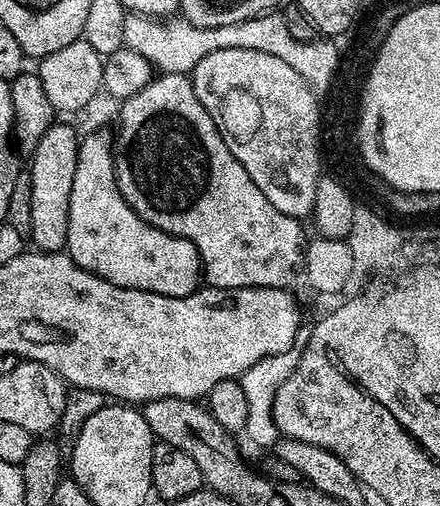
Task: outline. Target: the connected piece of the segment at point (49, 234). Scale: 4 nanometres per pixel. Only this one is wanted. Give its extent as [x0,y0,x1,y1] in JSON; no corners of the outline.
[29,123,80,253]

